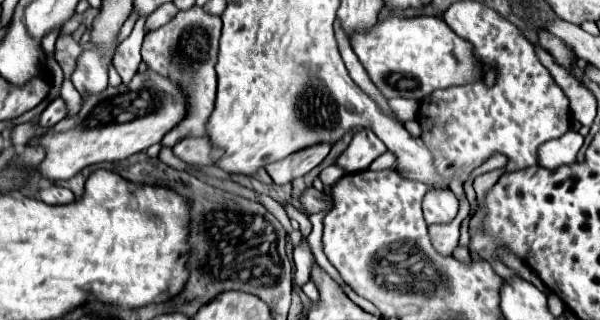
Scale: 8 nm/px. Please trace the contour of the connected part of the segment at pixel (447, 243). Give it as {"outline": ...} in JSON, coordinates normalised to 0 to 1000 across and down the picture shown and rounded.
{"outline":[[[777,613],[767,625],[770,634],[767,631],[762,678],[752,697],[715,709],[715,741],[718,741],[722,772],[742,803],[752,803],[755,784],[765,772],[765,709],[768,709],[768,691],[782,672],[782,631]]]}

